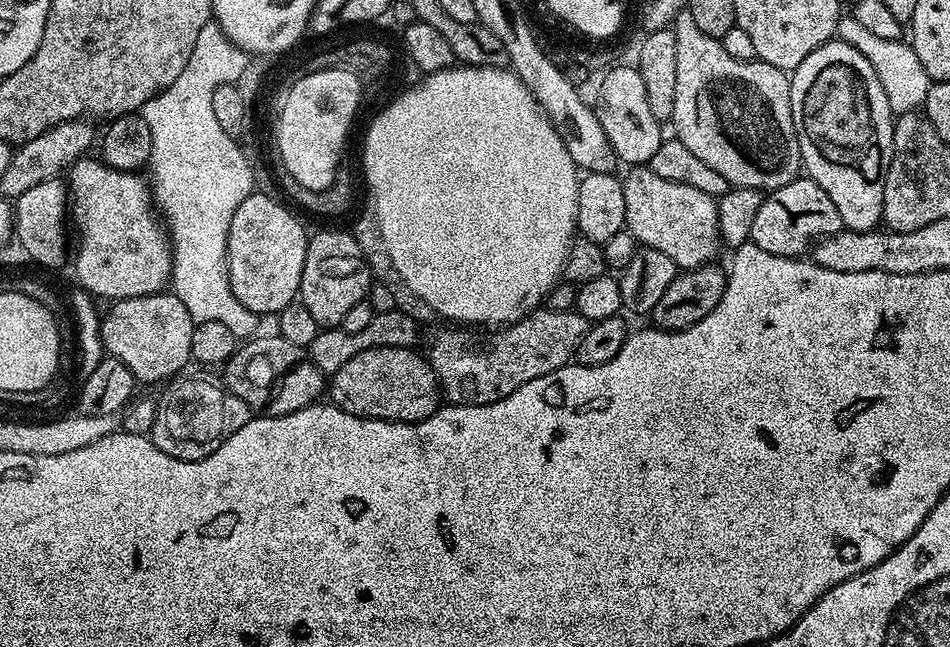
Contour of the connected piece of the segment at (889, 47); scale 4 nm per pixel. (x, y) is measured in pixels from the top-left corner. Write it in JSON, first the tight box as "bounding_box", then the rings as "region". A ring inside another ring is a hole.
{"bounding_box":[836,14,933,113],"region":[[[851,14],[841,15],[836,24],[836,36],[854,46],[866,58],[866,62],[874,66],[874,74],[878,74],[878,82],[882,82],[882,90],[886,90],[893,113],[915,112],[923,105],[933,81],[926,74],[926,66],[922,66],[918,54],[914,54],[911,43],[903,39],[878,38],[863,28]]]}

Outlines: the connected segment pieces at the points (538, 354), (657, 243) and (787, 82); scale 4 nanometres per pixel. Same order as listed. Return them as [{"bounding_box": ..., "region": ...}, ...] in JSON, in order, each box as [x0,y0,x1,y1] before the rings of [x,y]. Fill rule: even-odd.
[{"bounding_box":[426,310,589,404],"region":[[[537,310],[503,330],[472,331],[464,326],[448,326],[433,338],[426,359],[448,404],[489,404],[514,394],[518,386],[526,386],[534,378],[563,368],[575,357],[576,344],[586,334],[589,323],[575,310]]]},{"bounding_box":[622,166,722,270],"region":[[[632,166],[625,172],[628,173],[622,176],[626,198],[624,228],[634,237],[637,245],[662,250],[662,254],[666,254],[666,258],[670,258],[680,270],[697,268],[717,259],[716,251],[722,248],[722,241],[716,213],[718,204],[713,197],[702,194],[702,190],[694,190],[694,186],[682,186],[682,182],[666,182],[666,178],[658,178],[658,174],[647,166]]]},{"bounding_box":[670,10,802,190],"region":[[[686,10],[679,12],[676,16],[674,31],[678,38],[678,82],[674,89],[674,110],[676,113],[672,115],[670,124],[671,127],[676,127],[676,132],[674,132],[675,139],[680,140],[682,146],[687,146],[698,158],[702,158],[702,162],[706,162],[706,166],[711,166],[713,170],[718,170],[718,174],[722,174],[722,178],[726,178],[726,182],[732,188],[771,190],[786,186],[798,179],[802,172],[802,165],[800,163],[798,134],[794,130],[794,118],[790,110],[790,86],[792,81],[789,73],[783,72],[778,66],[770,66],[758,59],[739,60],[738,58],[730,58],[730,54],[726,54],[723,43],[710,38],[706,34],[702,34],[702,30],[698,30],[698,26],[694,26],[694,18],[690,18],[690,14]]]}]

